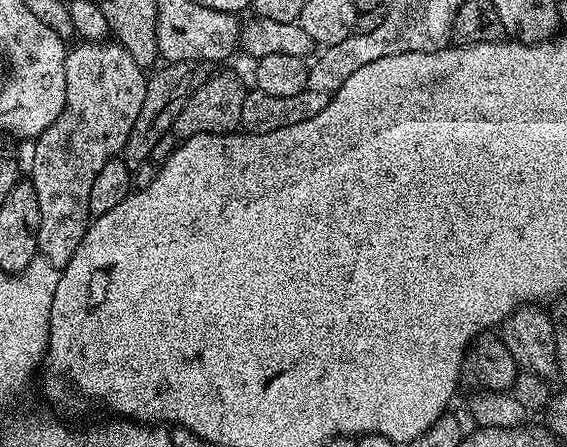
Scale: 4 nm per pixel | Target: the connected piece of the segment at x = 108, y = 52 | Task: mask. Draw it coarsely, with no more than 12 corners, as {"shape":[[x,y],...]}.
{"shape":[[114,40],[65,60],[65,108],[34,139],[39,254],[73,260],[97,172],[122,155],[144,67]]}

